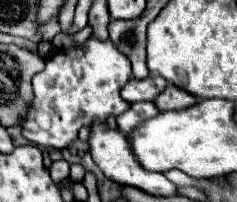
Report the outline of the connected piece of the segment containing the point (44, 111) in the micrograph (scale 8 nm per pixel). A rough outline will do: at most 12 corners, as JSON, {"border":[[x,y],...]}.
{"border":[[112,41],[62,47],[20,119],[32,145],[64,149],[118,117],[132,77]]}

